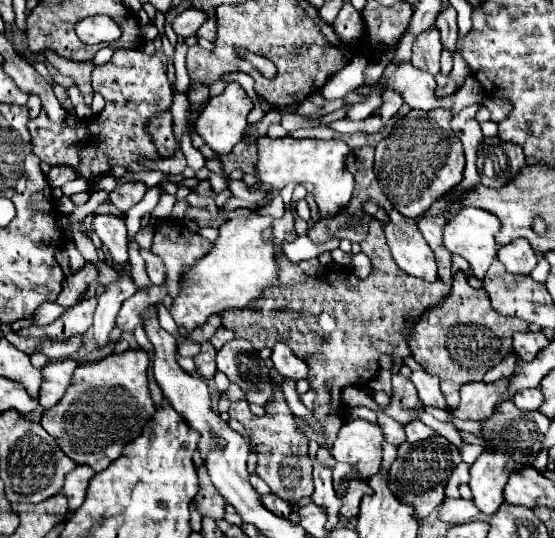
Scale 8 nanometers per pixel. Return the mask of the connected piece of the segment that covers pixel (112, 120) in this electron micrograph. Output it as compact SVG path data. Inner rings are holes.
M116 49L112 59L106 65L98 65L94 73L96 91L106 99L106 107L98 117L68 127L66 123L54 125L42 109L36 119L28 121L34 153L50 165L74 167L88 183L106 175L114 165L122 165L126 171L142 171L138 165L140 159L160 159L146 133L146 121L150 115L162 113L172 105L172 89L164 63L156 55L146 55L142 49Z

